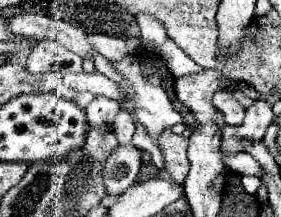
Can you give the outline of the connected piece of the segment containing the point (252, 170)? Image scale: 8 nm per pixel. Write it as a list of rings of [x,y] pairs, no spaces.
[[[239,152],[239,154],[233,154],[229,158],[225,158],[225,166],[234,173],[240,175],[252,175],[259,176],[261,174],[261,168],[259,164],[253,160],[253,156],[249,156],[247,152]]]

